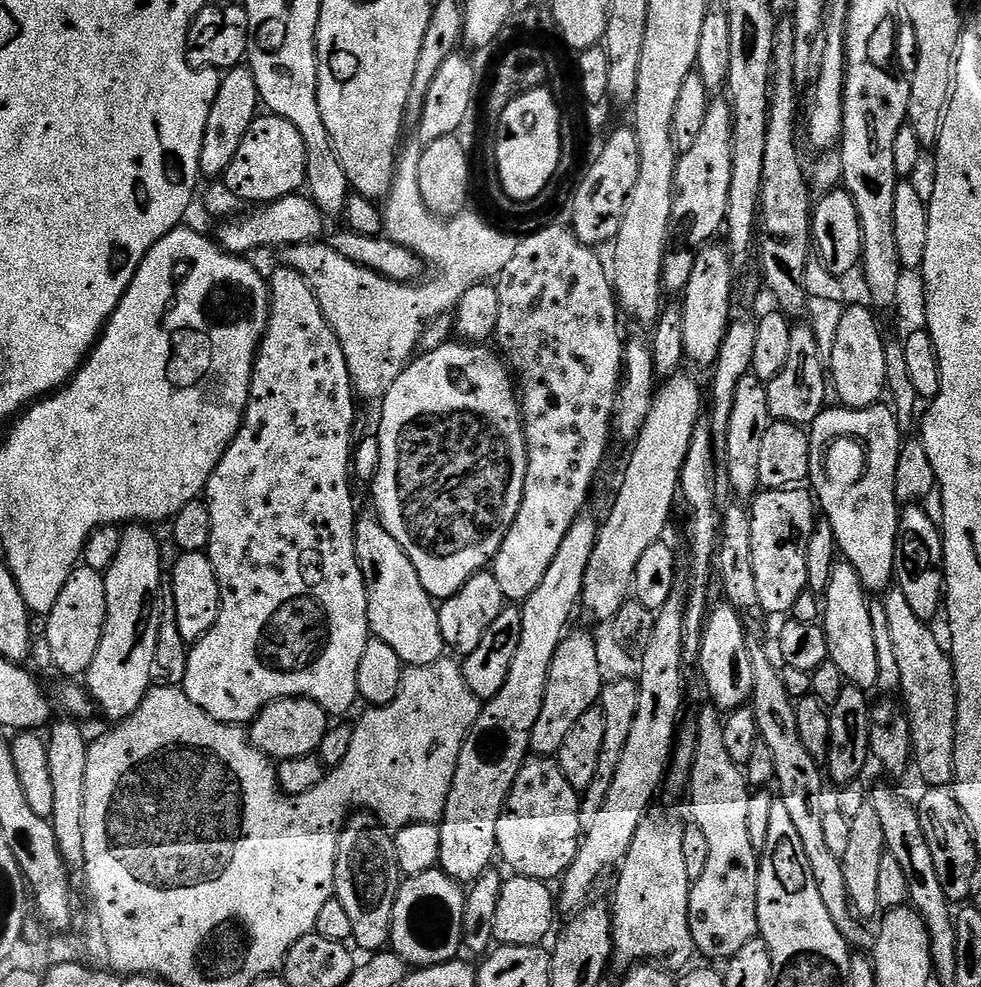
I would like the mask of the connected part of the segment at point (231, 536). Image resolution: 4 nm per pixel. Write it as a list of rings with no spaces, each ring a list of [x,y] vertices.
[[[280,266],[280,269],[278,269],[273,276],[270,276],[268,329],[264,335],[264,341],[260,344],[260,351],[257,355],[256,362],[252,365],[252,385],[250,386],[250,394],[248,395],[248,409],[244,412],[244,420],[240,424],[240,433],[233,438],[231,446],[228,447],[226,454],[218,462],[214,474],[208,479],[208,486],[206,489],[206,503],[210,510],[210,522],[212,523],[212,533],[210,534],[210,542],[206,549],[206,555],[214,566],[214,574],[220,583],[220,613],[218,614],[218,622],[214,622],[214,626],[211,630],[189,647],[188,661],[186,662],[186,678],[184,679],[182,687],[184,693],[190,698],[190,702],[194,702],[194,706],[198,706],[207,716],[215,720],[220,720],[223,724],[234,724],[237,726],[247,725],[249,722],[256,719],[257,714],[263,710],[267,704],[272,704],[275,700],[282,700],[286,696],[304,696],[308,700],[316,700],[318,706],[325,708],[325,710],[328,711],[329,717],[332,718],[342,715],[343,712],[350,711],[355,704],[358,704],[358,662],[362,662],[362,650],[366,650],[366,642],[370,639],[370,629],[368,626],[368,591],[364,585],[364,575],[362,574],[360,563],[356,557],[356,521],[358,519],[358,507],[356,508],[355,502],[352,501],[352,488],[348,485],[348,476],[350,480],[350,473],[352,472],[352,453],[354,451],[352,431],[356,428],[356,404],[358,405],[358,400],[354,395],[352,379],[348,373],[344,351],[338,342],[338,338],[334,334],[334,330],[326,322],[326,318],[318,306],[318,298],[312,292],[312,287],[304,281],[302,274],[298,274],[292,267]]]

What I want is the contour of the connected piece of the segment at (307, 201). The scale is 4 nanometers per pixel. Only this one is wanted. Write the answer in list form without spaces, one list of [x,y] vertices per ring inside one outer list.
[[[297,194],[270,204],[257,207],[249,216],[245,214],[229,218],[219,225],[214,239],[225,252],[231,256],[247,257],[248,252],[256,252],[259,248],[276,248],[294,244],[311,244],[319,241],[324,232],[326,217],[318,210],[318,206],[307,195]]]

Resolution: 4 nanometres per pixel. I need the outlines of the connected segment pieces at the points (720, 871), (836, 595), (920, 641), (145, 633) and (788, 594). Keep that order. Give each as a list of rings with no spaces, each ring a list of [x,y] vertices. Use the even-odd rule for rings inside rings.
[[[707,706],[695,717],[696,753],[690,771],[691,823],[697,824],[710,842],[710,859],[702,877],[692,885],[690,930],[696,952],[726,962],[759,933],[757,926],[757,875],[760,856],[751,845],[749,811],[754,797],[741,765],[734,763],[722,739],[724,720],[715,707]]]
[[[838,562],[830,574],[830,586],[822,597],[822,627],[828,643],[828,660],[845,678],[851,687],[865,690],[875,689],[878,685],[878,646],[874,646],[874,622],[870,622],[869,593],[866,591],[855,568],[847,562]]]
[[[889,587],[883,602],[890,622],[890,639],[894,642],[894,658],[898,658],[900,692],[912,726],[914,768],[920,771],[925,785],[947,788],[956,775],[956,676],[952,672],[951,655],[940,649],[941,641],[936,639],[931,627],[910,610],[906,594],[900,588]]]
[[[129,523],[121,531],[118,554],[114,554],[114,562],[104,573],[108,617],[98,654],[94,654],[86,673],[86,687],[95,707],[99,711],[101,708],[112,722],[134,715],[154,684],[152,667],[160,629],[156,608],[160,596],[160,544],[152,532],[143,523]]]
[[[800,486],[764,490],[751,501],[754,582],[758,582],[758,602],[763,611],[791,613],[806,592],[806,546],[810,546],[818,508],[813,497],[807,492],[808,497],[804,490]]]

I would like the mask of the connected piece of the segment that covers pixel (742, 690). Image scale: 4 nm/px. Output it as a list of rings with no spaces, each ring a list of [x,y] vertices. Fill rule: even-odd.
[[[721,602],[720,605],[713,607],[708,612],[704,621],[704,630],[700,633],[700,663],[698,671],[704,679],[704,684],[708,687],[708,696],[713,705],[721,713],[727,714],[733,712],[735,708],[743,708],[752,699],[752,691],[754,690],[754,666],[750,662],[750,654],[748,653],[749,633],[744,633],[744,624],[741,613],[737,612],[731,604]]]

